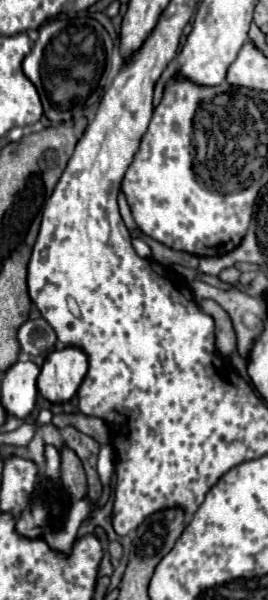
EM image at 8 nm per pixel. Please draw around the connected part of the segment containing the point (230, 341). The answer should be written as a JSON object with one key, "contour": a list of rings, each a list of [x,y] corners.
{"contour":[[[202,301],[200,303],[202,311],[212,315],[214,323],[216,323],[216,351],[222,355],[222,357],[228,357],[230,353],[236,351],[236,333],[232,329],[232,321],[228,317],[228,313],[216,303],[216,301]]]}

